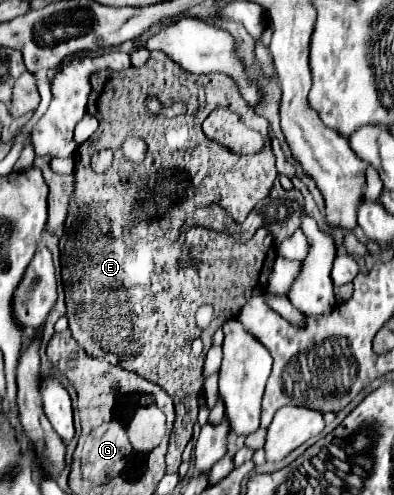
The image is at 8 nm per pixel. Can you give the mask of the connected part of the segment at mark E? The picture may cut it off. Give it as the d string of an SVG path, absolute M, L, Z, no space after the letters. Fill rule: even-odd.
M153 51L151 57L149 57L149 61L147 61L147 65L143 65L141 69L131 67L131 69L119 71L119 73L103 73L103 75L97 73L97 75L93 75L93 87L95 87L95 89L97 89L97 83L99 83L99 81L103 83L101 95L99 95L99 99L97 99L97 113L95 113L95 117L99 119L99 127L97 127L97 131L89 137L89 141L85 141L85 143L77 149L77 161L75 161L75 179L77 179L77 187L75 187L73 199L71 199L71 203L69 203L69 213L67 213L67 219L65 219L65 229L63 229L63 235L61 235L61 241L59 241L59 247L61 247L61 267L63 267L63 269L61 269L61 277L63 277L63 285L65 285L67 319L69 319L69 329L71 329L71 333L73 333L73 339L75 339L91 357L107 359L107 361L111 361L111 363L115 363L115 365L119 365L119 367L133 369L133 371L139 373L141 377L145 377L145 379L149 379L149 381L161 385L161 387L171 395L171 399L173 399L173 403L175 403L175 415L177 415L177 417L175 417L173 433L171 433L171 437L169 437L169 449L167 449L165 461L167 461L167 473L177 473L177 469L179 469L179 465L181 465L181 453L183 453L185 445L189 443L189 439L191 439L191 435L193 435L193 425L195 425L195 421L197 421L197 411L199 411L197 393L199 393L199 389L201 389L201 385L203 385L203 359L205 359L205 353L207 353L209 347L211 347L211 337L213 337L213 333L221 327L221 323L223 323L227 317L237 317L237 315L239 315L239 311L241 311L241 307L245 305L245 301L253 295L253 291L255 291L255 287L257 287L257 281L259 281L259 277L261 277L261 271L265 271L265 267L269 267L271 261L275 259L275 247L273 247L273 237L271 237L269 229L257 229L257 233L255 233L247 243L241 243L241 241L239 241L235 235L231 235L231 233L217 233L217 231L205 229L205 227L195 227L195 229L189 229L189 231L185 231L185 233L181 233L181 229L135 229L135 199L137 199L137 201L149 201L151 211L155 211L153 217L155 217L155 215L161 217L161 219L163 219L163 217L167 217L167 219L177 217L177 221L173 221L173 223L179 223L179 225L183 225L183 221L187 219L187 213L189 213L191 209L195 209L197 205L209 205L211 201L217 201L217 203L231 215L233 221L243 223L243 221L247 219L249 211L269 193L269 189L271 189L271 185L273 185L273 181L275 181L275 177L277 177L275 153L273 153L271 141L269 141L267 119L255 115L255 111L253 111L253 109L245 103L245 99L241 97L237 83L233 83L233 79L231 79L229 75L225 75L225 73L193 75L193 73L185 71L183 67L179 67L177 63L173 63L173 59L171 59L169 55L165 55L165 53L161 53L161 51ZM147 93L157 93L157 97L161 99L161 103L167 105L167 107L181 101L181 103L185 103L187 109L185 109L183 115L177 115L177 117L171 117L171 119L159 117L159 115L151 115L151 113L143 107L143 99L147 97ZM217 107L231 107L231 111L239 113L239 117L243 119L243 123L245 123L247 127L259 131L259 133L263 135L263 139L265 139L263 149L261 149L259 153L253 153L253 155L243 155L243 153L233 153L233 151L225 149L223 145L219 145L219 143L207 139L207 135L203 133L201 125L203 125L203 121L209 117L209 113L211 113L213 109L217 109ZM127 137L143 137L143 139L147 141L147 159L143 161L143 165L133 165L133 163L129 163L129 161L123 159L121 143L123 143ZM101 149L111 149L111 151L115 153L115 157L113 157L113 165L111 165L105 173L95 173L95 171L91 169L91 157L93 157L97 151L101 151ZM187 245L195 245L195 247L197 247L197 265L195 265L193 269L183 271L183 269L179 269L179 265L177 265L177 257L179 257L181 247L187 247ZM203 303L211 303L211 305L213 305L213 309L215 309L215 319L211 321L211 325L209 325L207 329L201 331L201 329L197 329L197 325L195 325L195 311L197 311ZM197 337L203 339L203 353L201 353L199 357L193 357L193 355L191 355L191 343L193 343L193 339L197 339Z

